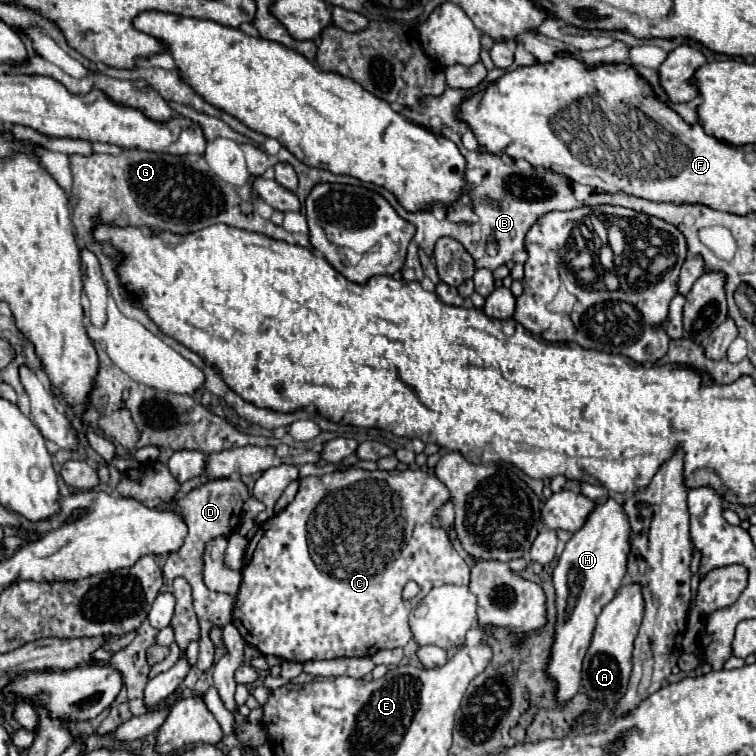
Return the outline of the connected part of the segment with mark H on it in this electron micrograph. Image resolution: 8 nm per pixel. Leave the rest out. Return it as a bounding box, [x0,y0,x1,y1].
[547,498,631,704]

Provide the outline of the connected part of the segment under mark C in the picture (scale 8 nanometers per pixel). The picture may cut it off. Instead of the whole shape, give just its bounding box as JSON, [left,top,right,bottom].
[233,468,469,662]

